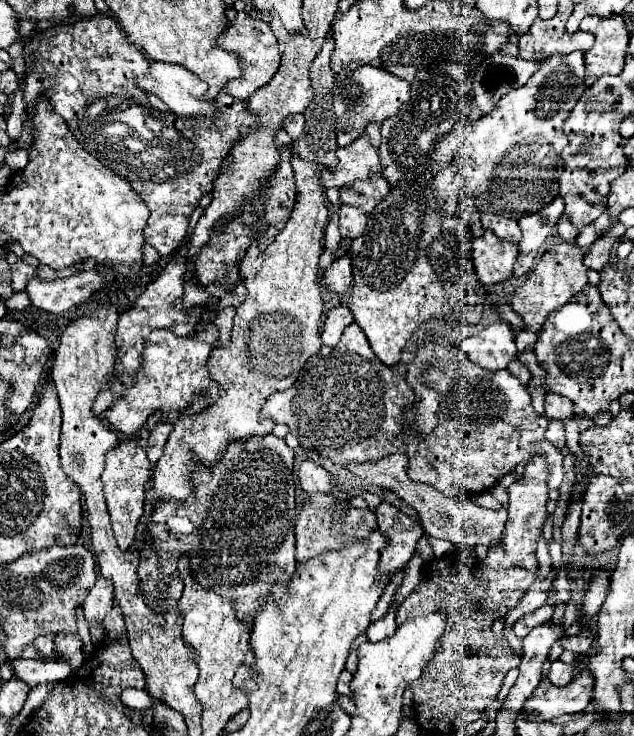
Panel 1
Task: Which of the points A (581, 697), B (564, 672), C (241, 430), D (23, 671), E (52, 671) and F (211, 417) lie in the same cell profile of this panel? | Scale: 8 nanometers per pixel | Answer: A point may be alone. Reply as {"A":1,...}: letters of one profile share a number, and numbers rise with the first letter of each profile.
{"A":1,"B":2,"C":3,"D":4,"E":4,"F":3}

